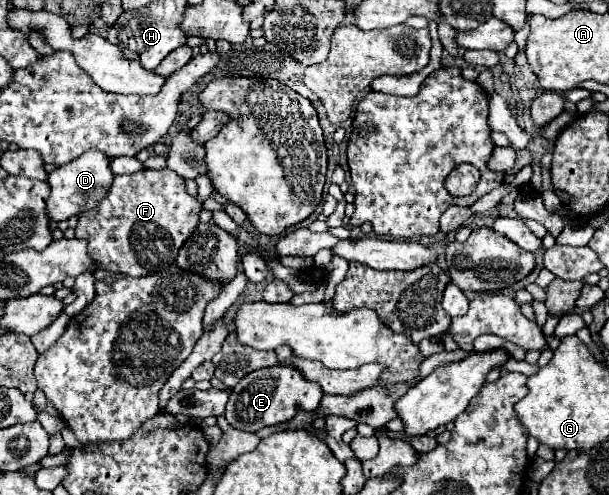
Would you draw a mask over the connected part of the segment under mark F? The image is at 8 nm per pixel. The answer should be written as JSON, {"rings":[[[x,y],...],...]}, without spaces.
{"rings":[[[142,169],[132,175],[116,175],[106,197],[90,211],[78,215],[76,235],[88,241],[90,259],[98,269],[142,277],[162,271],[176,261],[178,249],[198,225],[202,203],[188,195],[184,179],[172,169]]]}

